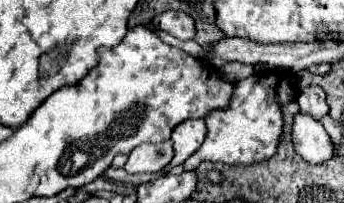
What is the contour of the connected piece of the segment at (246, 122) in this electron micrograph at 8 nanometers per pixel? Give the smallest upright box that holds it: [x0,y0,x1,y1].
[184,72,298,170]

